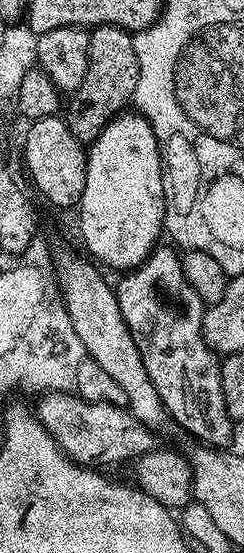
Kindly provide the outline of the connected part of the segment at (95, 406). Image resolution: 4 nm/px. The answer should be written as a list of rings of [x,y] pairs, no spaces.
[[[45,391],[40,394],[41,402],[35,405],[37,417],[43,427],[59,443],[59,447],[72,461],[86,467],[105,467],[117,465],[120,461],[132,462],[144,453],[150,453],[155,447],[155,435],[143,423],[139,423],[128,408],[120,405],[109,405],[105,401],[85,401],[73,391]]]

